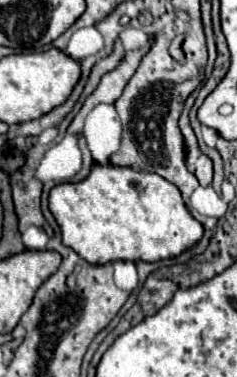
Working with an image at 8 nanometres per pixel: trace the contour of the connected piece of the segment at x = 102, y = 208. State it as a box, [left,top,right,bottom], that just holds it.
[49,165,203,263]

